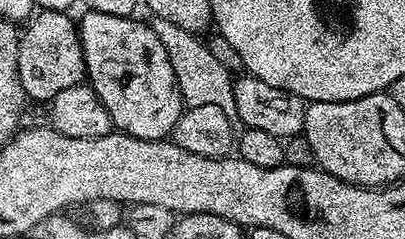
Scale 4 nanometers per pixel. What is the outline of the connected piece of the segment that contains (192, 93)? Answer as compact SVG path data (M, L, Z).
M152 17L148 23L155 35L166 47L170 57L170 65L178 79L179 93L183 97L185 108L193 109L198 106L213 104L221 107L225 113L237 113L234 102L234 81L227 67L200 41L197 34L192 34L182 27L177 27L169 20Z

